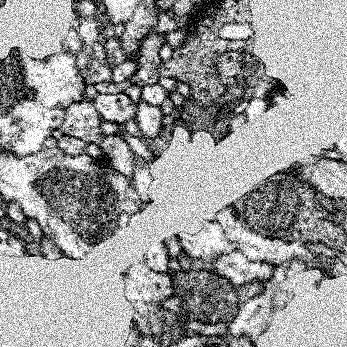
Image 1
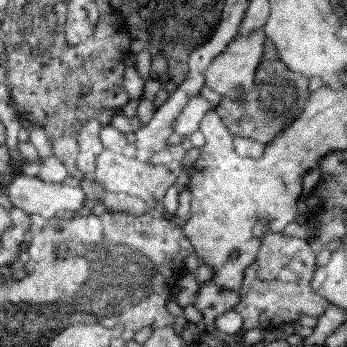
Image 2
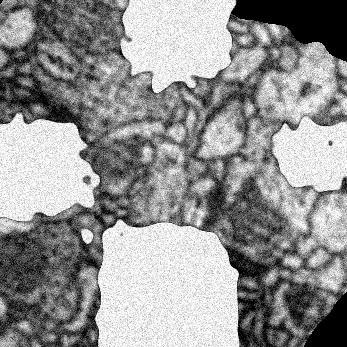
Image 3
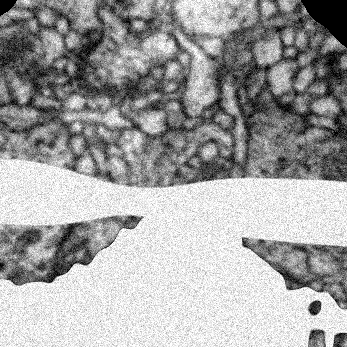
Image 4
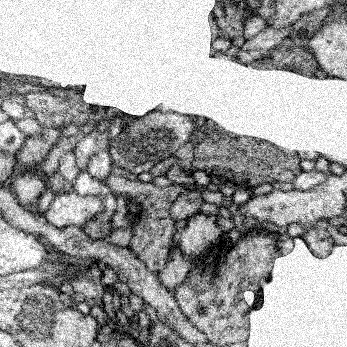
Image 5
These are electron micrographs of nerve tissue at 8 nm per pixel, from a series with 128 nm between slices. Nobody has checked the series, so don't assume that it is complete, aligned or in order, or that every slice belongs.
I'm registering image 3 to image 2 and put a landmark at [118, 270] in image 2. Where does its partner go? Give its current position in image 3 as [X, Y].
[254, 221]

